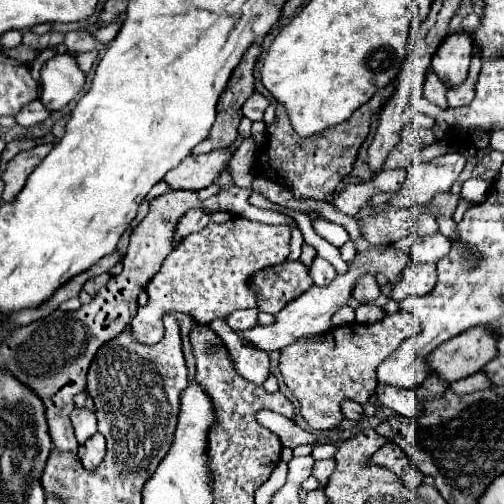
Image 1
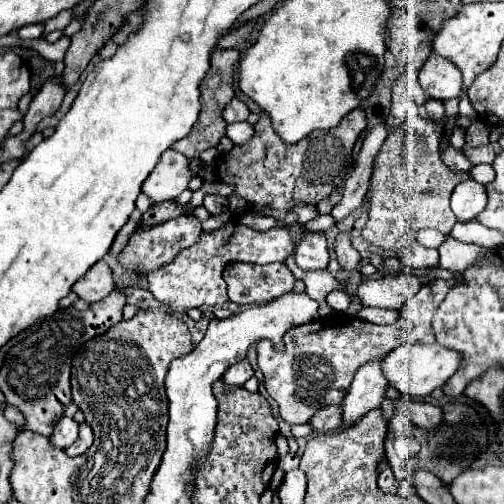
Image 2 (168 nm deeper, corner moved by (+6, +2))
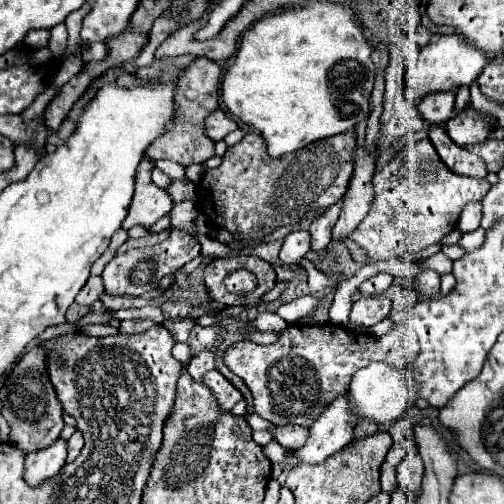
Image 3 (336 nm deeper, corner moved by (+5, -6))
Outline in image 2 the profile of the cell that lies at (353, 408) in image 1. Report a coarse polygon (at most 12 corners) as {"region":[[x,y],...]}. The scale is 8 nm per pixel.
{"region":[[342,406],[320,408],[310,424],[316,432],[342,428]]}

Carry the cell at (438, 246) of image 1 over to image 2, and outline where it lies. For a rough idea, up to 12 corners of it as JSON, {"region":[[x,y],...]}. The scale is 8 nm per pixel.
{"region":[[414,242],[402,250],[408,268],[436,266],[438,250]]}

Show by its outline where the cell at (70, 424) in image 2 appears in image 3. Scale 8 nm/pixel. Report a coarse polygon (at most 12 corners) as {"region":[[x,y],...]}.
{"region":[[67,442],[31,452],[23,464],[25,484],[43,484],[63,468]]}

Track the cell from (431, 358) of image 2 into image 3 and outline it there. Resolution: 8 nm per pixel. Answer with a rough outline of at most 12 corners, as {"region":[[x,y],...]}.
{"region":[[373,362],[351,378],[355,424],[397,420],[417,386]]}

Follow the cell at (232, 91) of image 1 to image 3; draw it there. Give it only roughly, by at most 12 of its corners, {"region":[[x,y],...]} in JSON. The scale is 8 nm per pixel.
{"region":[[195,58],[175,88],[175,118],[151,160],[203,164],[215,144],[203,122],[217,108],[221,68]]}

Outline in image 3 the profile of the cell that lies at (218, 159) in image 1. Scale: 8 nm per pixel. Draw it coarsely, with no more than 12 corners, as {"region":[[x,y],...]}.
{"region":[[151,160],[135,172],[123,228],[151,228],[171,210],[171,196],[151,182]]}

